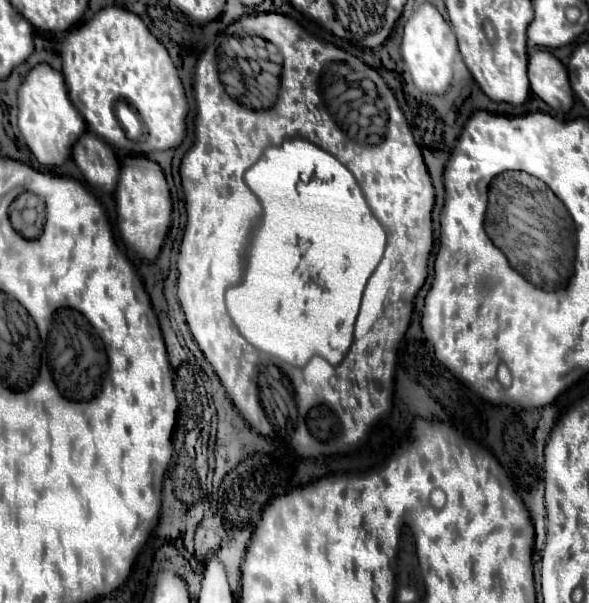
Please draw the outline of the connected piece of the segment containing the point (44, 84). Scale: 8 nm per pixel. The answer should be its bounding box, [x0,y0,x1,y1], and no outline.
[19,65,87,167]

